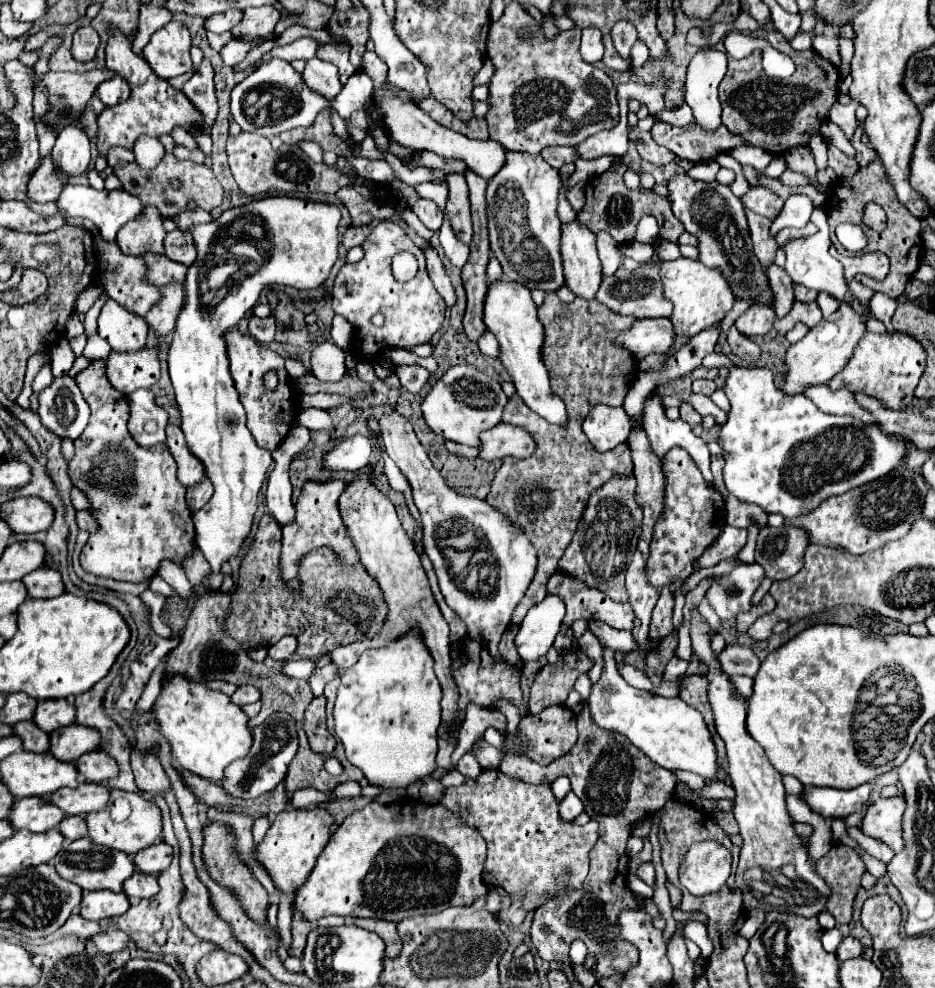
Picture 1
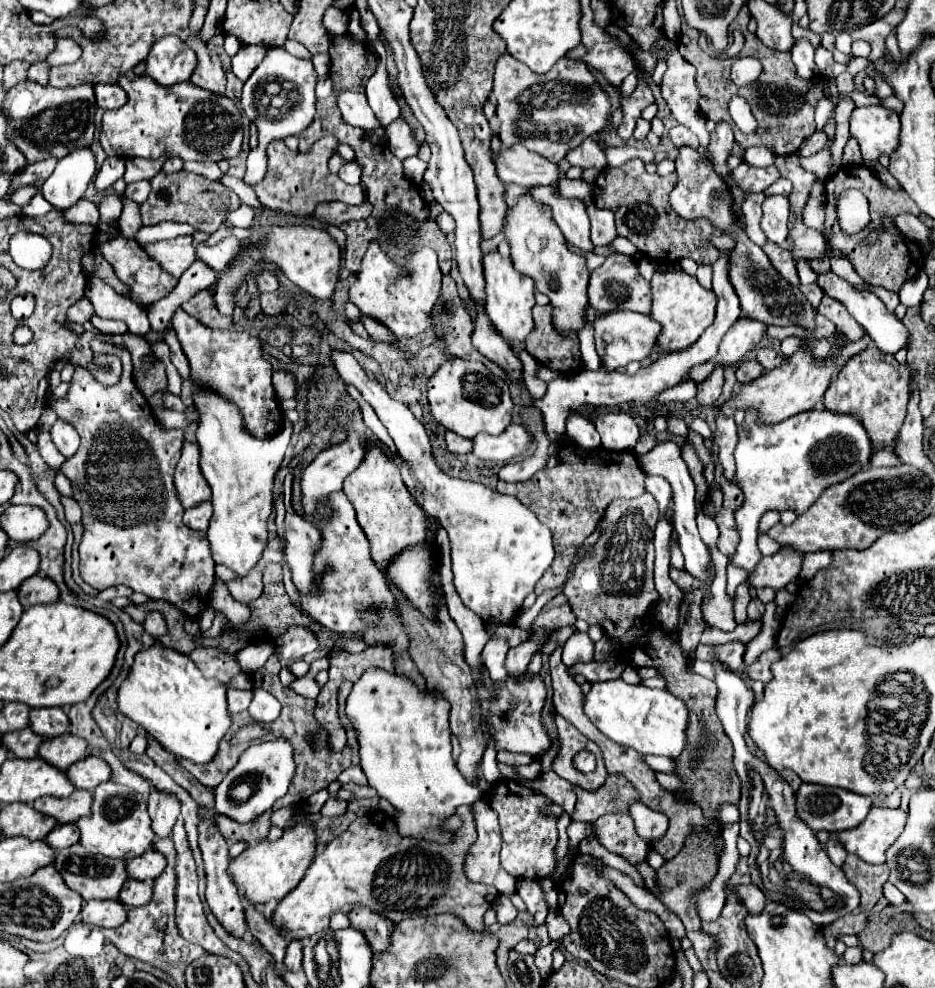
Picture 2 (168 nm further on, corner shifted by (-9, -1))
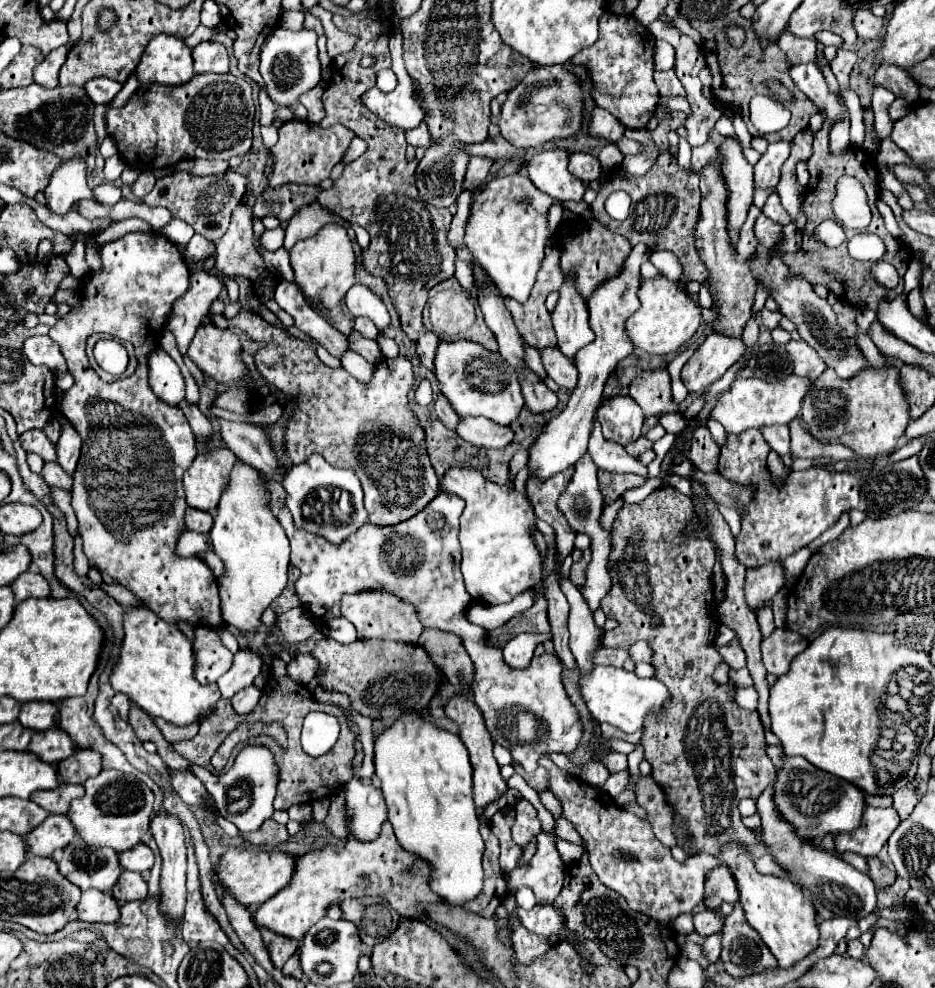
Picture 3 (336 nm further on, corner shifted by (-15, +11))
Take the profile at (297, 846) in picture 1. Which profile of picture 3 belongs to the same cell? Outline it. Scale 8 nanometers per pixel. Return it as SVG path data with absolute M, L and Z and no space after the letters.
M257 846L231 848L221 856L221 864L217 868L217 884L233 892L233 896L241 904L251 908L253 904L267 902L271 896L275 896L275 892L279 892L291 882L291 876L295 872L295 860L297 858L293 854L283 854L277 850L265 850Z

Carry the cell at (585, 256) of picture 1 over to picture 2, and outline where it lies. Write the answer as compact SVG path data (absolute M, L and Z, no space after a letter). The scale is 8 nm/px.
M531 186L529 194L535 202L551 208L553 220L561 228L567 242L581 248L583 252L593 250L589 240L589 216L585 212L585 204L579 198L567 198L553 186Z

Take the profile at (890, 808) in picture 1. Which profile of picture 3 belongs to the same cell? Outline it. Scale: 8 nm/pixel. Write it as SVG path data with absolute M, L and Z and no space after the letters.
M867 806L863 812L861 826L857 830L835 836L837 852L843 854L851 850L863 858L877 856L879 850L887 844L893 830L899 826L899 822L901 818L893 806L891 808Z

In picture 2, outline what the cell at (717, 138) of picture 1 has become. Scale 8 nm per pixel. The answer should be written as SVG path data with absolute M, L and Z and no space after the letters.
M677 126L677 128L669 130L669 138L675 142L677 148L679 148L681 144L685 144L685 146L693 146L693 148L699 148L699 140L697 140L697 136L695 136L691 130L687 130L685 126Z

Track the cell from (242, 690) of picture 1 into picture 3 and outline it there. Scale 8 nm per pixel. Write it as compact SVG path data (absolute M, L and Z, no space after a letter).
M249 686L249 688L239 690L239 692L231 698L231 704L233 704L233 708L235 708L237 712L245 714L245 712L251 712L251 710L253 710L253 706L255 706L257 700L259 700L259 696L261 696L261 690L255 688L255 686Z

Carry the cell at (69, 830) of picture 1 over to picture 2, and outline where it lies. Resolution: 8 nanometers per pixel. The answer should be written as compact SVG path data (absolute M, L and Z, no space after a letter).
M59 824L59 826L55 826L55 828L45 836L45 842L47 842L51 848L55 848L55 850L69 848L69 846L73 846L75 842L79 842L77 826L75 826L75 824Z

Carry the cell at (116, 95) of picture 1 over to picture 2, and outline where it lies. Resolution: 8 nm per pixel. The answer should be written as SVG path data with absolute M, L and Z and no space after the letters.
M95 84L95 100L99 108L115 110L127 102L127 94L117 84Z

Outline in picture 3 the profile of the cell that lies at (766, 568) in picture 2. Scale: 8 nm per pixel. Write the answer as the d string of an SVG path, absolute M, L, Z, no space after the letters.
M771 562L763 564L759 568L747 570L747 582L745 582L745 598L751 610L757 610L765 600L771 600L779 588L785 584L785 568L783 562Z

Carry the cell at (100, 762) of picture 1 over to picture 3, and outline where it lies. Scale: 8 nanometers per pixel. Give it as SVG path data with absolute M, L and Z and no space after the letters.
M77 750L73 756L57 764L57 772L67 784L83 784L87 778L103 770L103 756L95 750Z

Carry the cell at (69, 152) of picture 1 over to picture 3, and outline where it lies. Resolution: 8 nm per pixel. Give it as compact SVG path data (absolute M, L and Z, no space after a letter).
M79 156L63 160L51 174L45 198L47 206L57 214L71 210L77 200L92 199L92 190L87 188L87 162Z

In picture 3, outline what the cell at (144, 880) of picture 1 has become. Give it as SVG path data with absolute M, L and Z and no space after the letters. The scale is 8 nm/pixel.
M123 872L111 894L119 904L125 904L129 900L143 900L147 896L147 882L137 872Z

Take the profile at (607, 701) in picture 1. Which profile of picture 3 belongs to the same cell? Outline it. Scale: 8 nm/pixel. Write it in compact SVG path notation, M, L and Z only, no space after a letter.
M595 666L589 676L579 678L579 688L593 718L597 718L599 722L613 724L627 734L643 730L647 714L659 716L663 712L665 700L671 698L667 686L663 686L659 680L637 678L633 672L615 666Z

